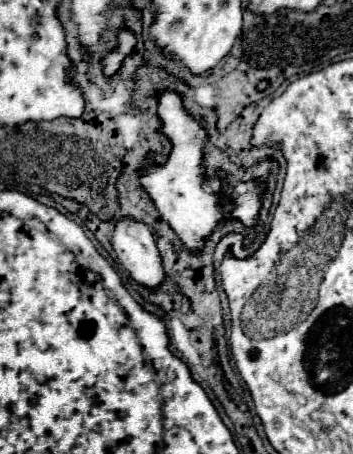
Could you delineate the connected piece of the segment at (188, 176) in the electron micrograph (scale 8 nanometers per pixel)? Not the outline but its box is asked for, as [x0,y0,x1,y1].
[141,92,261,250]

